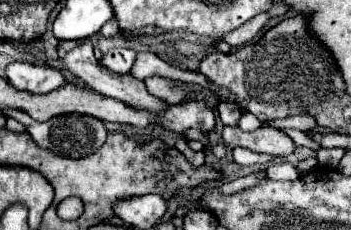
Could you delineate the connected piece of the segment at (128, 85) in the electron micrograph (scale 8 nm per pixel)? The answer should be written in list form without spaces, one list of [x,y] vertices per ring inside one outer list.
[[[84,43],[84,45],[74,47],[74,49],[66,55],[66,59],[62,59],[62,61],[52,61],[52,59],[48,59],[46,55],[42,57],[42,61],[48,63],[48,65],[52,65],[52,67],[56,67],[56,69],[60,69],[60,71],[62,71],[62,69],[70,71],[74,77],[82,79],[82,81],[84,81],[90,89],[94,89],[96,93],[102,93],[102,95],[106,95],[106,97],[114,97],[114,99],[118,99],[118,101],[122,101],[122,103],[126,103],[126,105],[130,105],[130,107],[148,109],[148,111],[152,111],[152,113],[158,113],[158,111],[162,111],[162,109],[166,107],[166,103],[164,103],[162,99],[158,99],[158,97],[154,97],[154,95],[150,95],[150,93],[146,91],[144,81],[134,79],[130,73],[120,75],[120,73],[114,73],[114,71],[110,71],[108,67],[104,67],[104,65],[94,57],[94,51],[92,51],[92,45],[90,45],[90,43]]]

